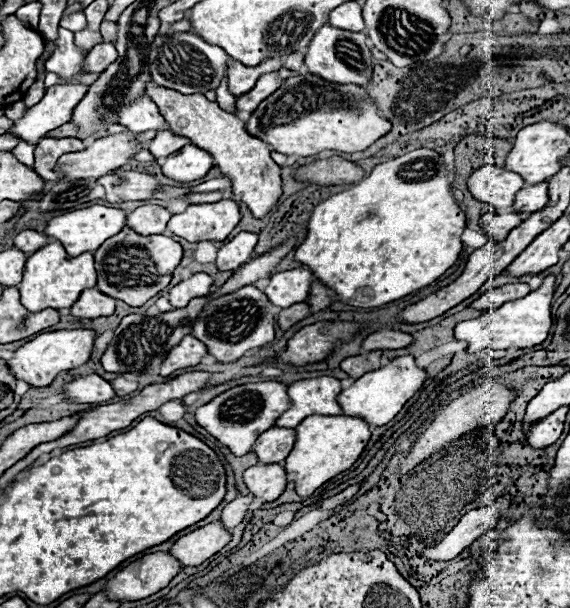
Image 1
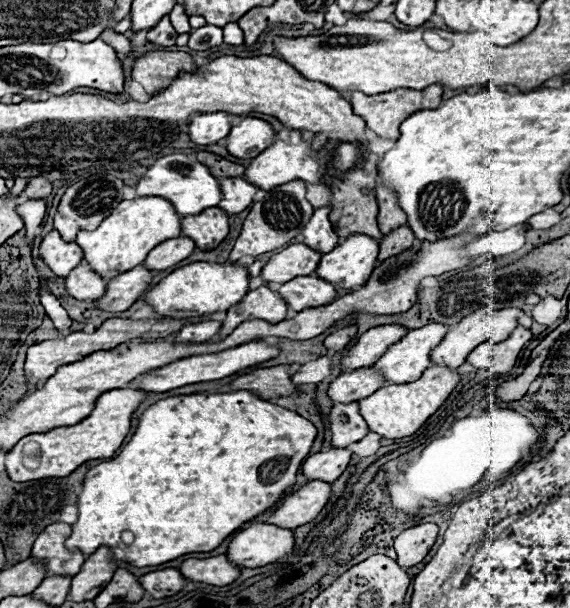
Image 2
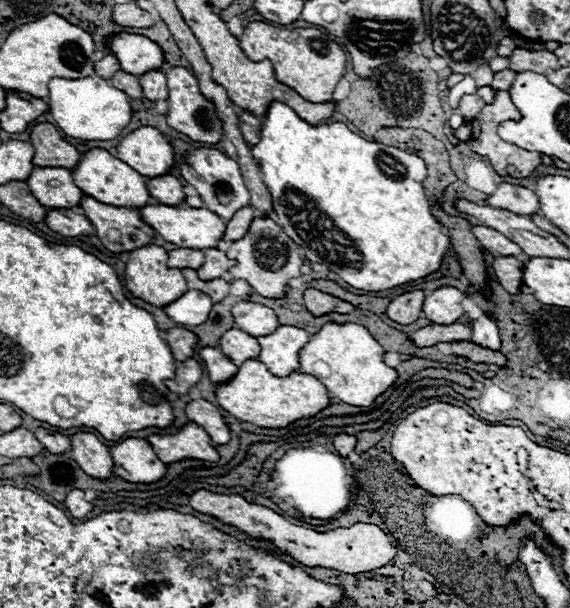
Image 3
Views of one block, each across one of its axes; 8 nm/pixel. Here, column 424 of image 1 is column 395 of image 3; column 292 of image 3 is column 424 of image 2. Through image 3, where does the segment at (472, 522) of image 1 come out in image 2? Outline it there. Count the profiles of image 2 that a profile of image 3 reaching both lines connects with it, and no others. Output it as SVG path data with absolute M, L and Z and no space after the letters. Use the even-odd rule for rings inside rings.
M420 524L414 528L404 530L396 540L394 540L394 548L398 552L398 564L402 568L410 568L420 564L426 554L430 552L430 548L434 546L438 538L438 526L436 524Z

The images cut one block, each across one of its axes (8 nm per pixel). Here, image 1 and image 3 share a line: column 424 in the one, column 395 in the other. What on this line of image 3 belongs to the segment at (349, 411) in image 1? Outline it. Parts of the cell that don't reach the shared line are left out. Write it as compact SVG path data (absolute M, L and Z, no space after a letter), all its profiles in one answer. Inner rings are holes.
M326 322L300 350L298 360L300 370L322 380L322 384L334 398L352 406L372 406L376 396L386 392L398 376L394 368L382 362L382 354L384 348L372 338L372 334L364 326L354 322Z

